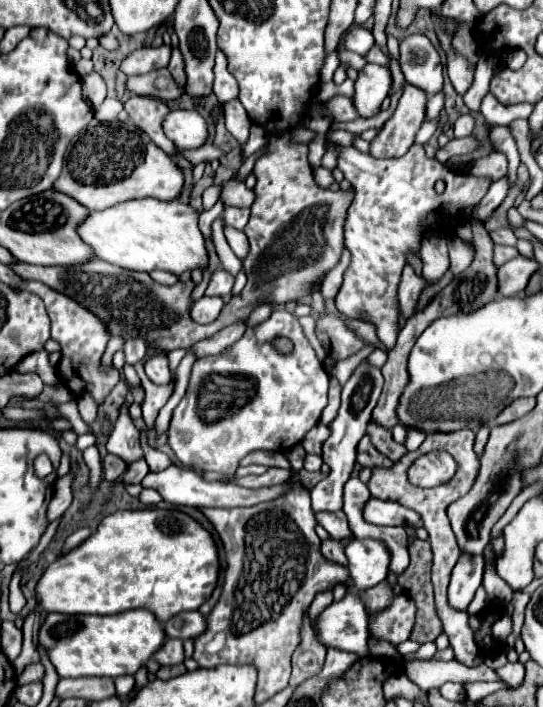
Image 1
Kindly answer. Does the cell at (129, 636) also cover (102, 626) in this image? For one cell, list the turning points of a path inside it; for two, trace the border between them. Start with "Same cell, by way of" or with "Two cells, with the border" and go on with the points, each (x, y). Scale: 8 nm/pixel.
Same cell, by way of (113, 637)

